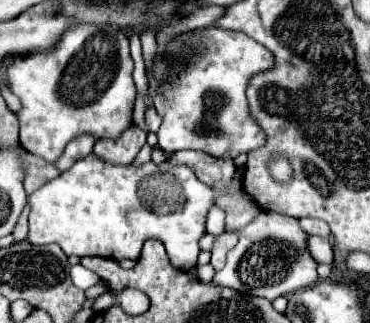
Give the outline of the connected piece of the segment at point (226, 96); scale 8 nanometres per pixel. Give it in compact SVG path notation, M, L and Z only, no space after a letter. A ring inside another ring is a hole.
M203 28L193 30L171 40L163 56L155 58L153 74L159 80L157 96L153 98L155 110L163 116L163 124L157 132L159 146L169 154L175 150L201 150L215 158L229 160L251 148L259 148L265 142L265 134L257 128L247 112L245 88L253 74L269 70L273 66L273 56L259 42L255 42L245 32L233 32L223 28Z

